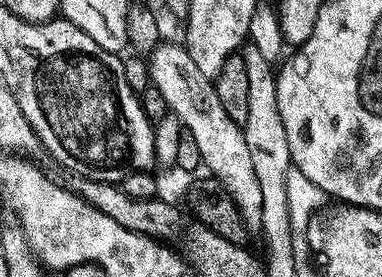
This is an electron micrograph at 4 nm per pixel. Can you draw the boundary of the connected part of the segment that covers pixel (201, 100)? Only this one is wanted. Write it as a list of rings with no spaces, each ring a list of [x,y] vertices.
[[[158,44],[147,58],[149,80],[152,89],[163,96],[166,107],[181,121],[182,127],[195,140],[201,160],[212,177],[235,200],[244,224],[251,234],[260,233],[262,224],[263,192],[259,192],[255,170],[251,165],[251,152],[247,152],[247,140],[242,127],[235,124],[219,104],[219,96],[213,90],[213,82],[191,60],[189,51],[181,44]]]

